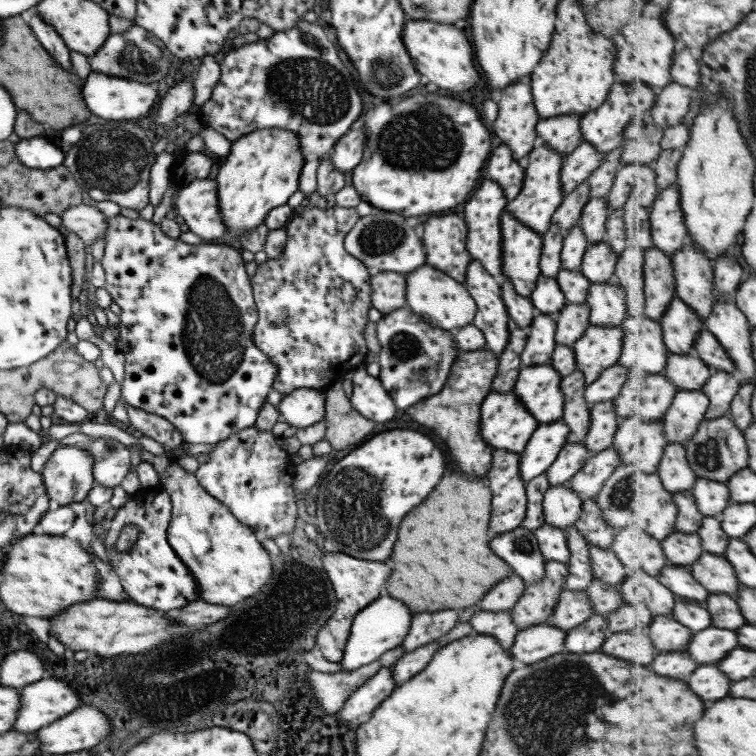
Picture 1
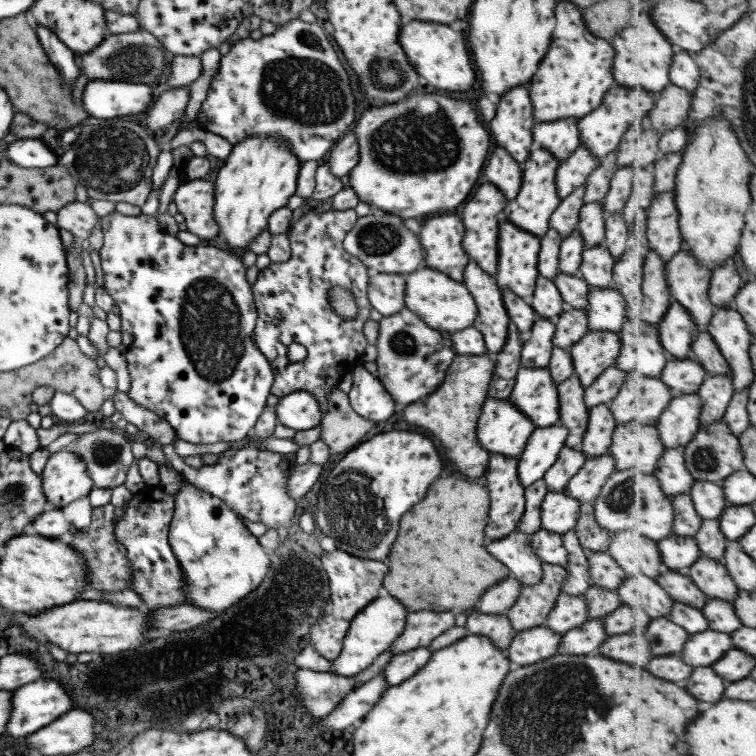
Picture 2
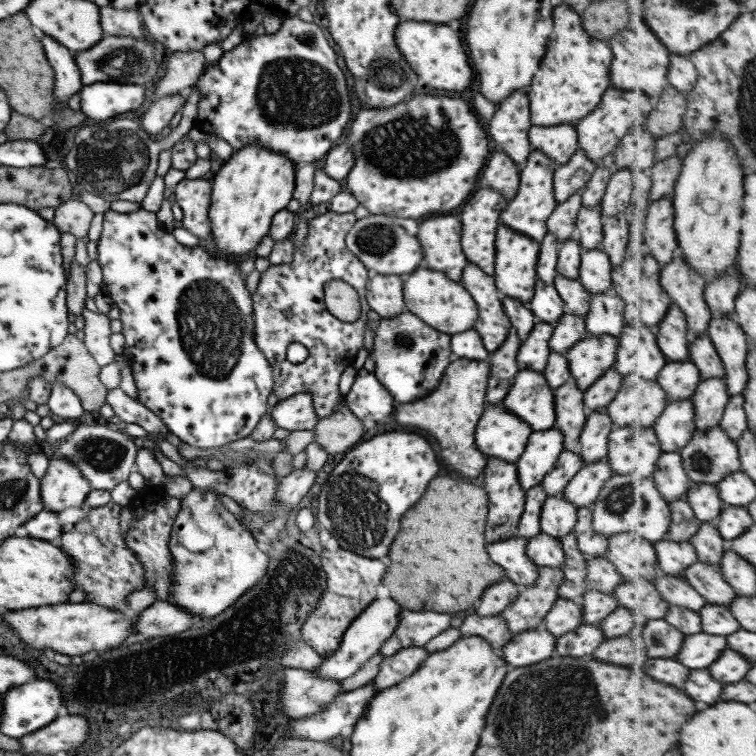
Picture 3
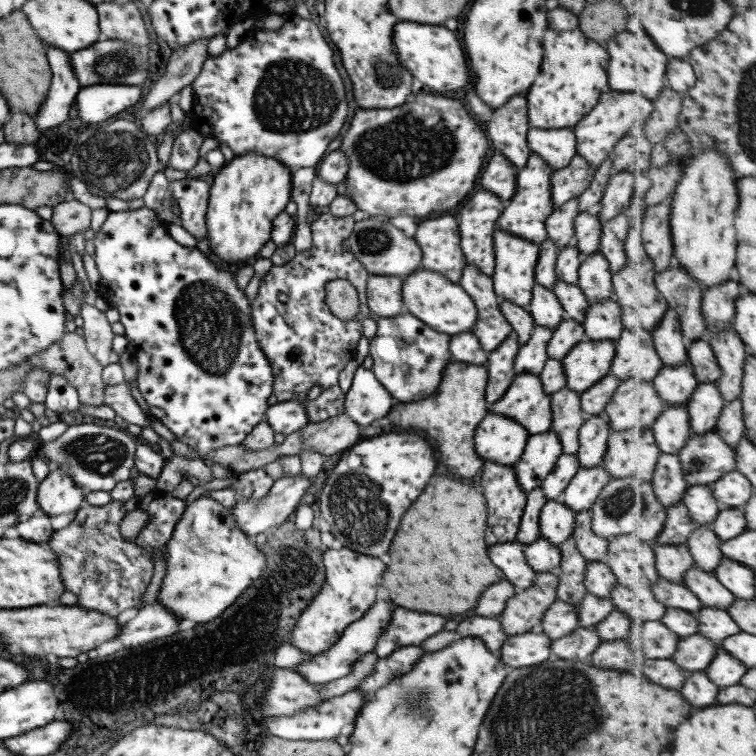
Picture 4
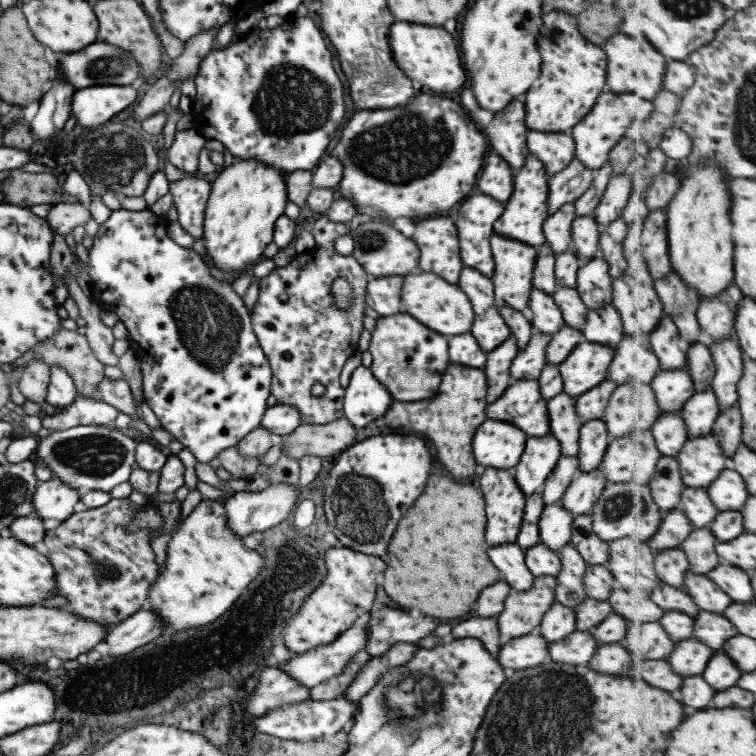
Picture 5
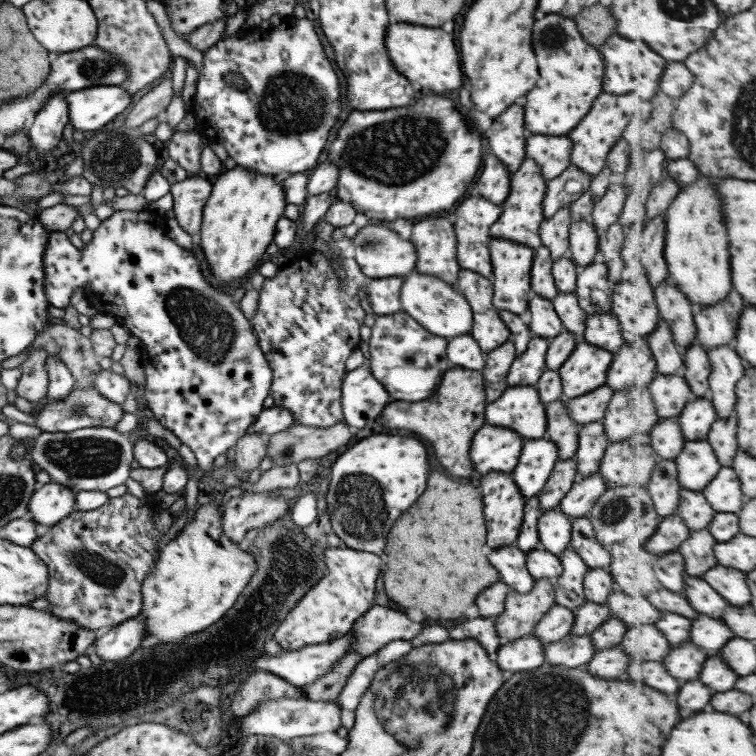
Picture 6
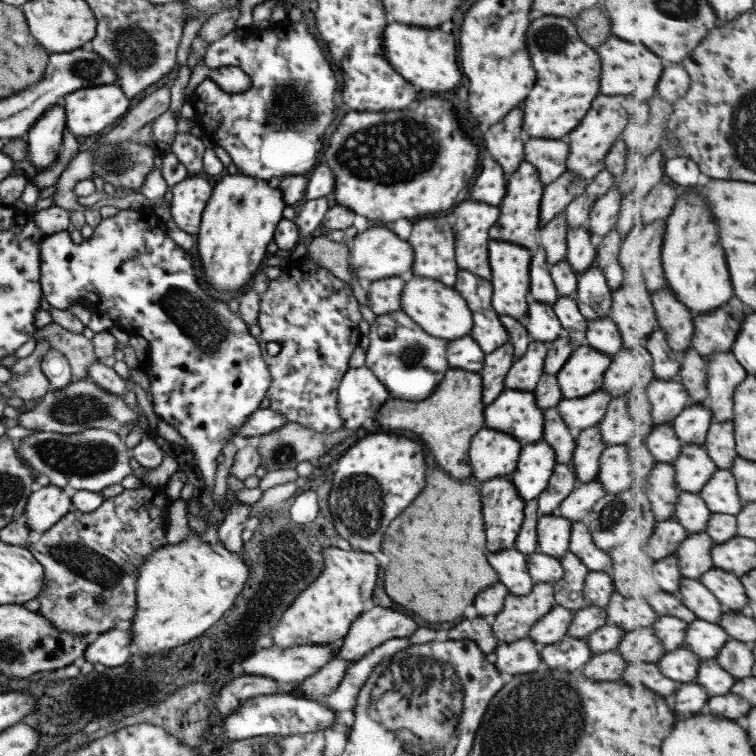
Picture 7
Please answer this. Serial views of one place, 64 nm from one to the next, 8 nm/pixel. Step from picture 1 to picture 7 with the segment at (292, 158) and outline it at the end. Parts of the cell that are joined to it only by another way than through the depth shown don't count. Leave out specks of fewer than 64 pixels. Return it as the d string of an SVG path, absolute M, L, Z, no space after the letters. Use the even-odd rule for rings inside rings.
M240 172L235 174L227 173L222 176L221 179L213 186L211 196L209 196L207 202L205 203L205 208L201 211L198 234L195 236L197 254L203 270L203 276L205 276L205 281L202 281L202 278L200 279L202 284L207 282L208 285L213 286L213 288L215 290L219 290L219 292L223 292L223 290L225 290L225 292L233 292L233 290L239 290L241 286L243 286L246 282L249 282L254 274L263 267L265 259L268 257L266 254L266 246L273 240L276 224L282 219L281 212L283 212L283 208L285 208L285 206L286 204L282 199L282 194L280 193L280 190L276 188L274 182L266 179L251 178L251 176L241 174Z

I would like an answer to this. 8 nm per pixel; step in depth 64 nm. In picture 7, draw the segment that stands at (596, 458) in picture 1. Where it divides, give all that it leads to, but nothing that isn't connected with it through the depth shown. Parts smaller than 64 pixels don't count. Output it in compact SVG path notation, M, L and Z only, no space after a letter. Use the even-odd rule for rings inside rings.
M596 479L584 483L577 482L569 495L561 500L556 513L570 523L585 520L595 501L603 496L603 487Z

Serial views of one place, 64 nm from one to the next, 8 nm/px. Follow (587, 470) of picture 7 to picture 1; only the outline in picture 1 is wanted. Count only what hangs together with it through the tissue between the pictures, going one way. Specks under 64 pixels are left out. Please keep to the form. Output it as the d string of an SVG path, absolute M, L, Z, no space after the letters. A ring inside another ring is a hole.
M612 401L595 403L589 409L589 428L581 443L592 454L612 446L619 418Z

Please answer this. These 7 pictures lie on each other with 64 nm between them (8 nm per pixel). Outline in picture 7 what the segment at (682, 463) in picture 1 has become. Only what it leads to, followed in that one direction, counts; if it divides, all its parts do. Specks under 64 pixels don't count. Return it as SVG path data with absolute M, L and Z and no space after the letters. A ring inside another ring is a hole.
M657 463L648 481L644 485L645 494L652 502L652 511L658 522L674 517L681 491L675 481L675 466L673 463Z

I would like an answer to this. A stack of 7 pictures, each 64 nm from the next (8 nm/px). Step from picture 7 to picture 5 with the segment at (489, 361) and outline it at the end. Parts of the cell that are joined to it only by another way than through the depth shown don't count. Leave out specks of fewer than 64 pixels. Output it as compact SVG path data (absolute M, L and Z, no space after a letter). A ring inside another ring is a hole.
M509 335L493 350L486 351L486 361L481 368L486 378L486 403L492 403L510 385L509 367L515 358L518 348L513 335Z

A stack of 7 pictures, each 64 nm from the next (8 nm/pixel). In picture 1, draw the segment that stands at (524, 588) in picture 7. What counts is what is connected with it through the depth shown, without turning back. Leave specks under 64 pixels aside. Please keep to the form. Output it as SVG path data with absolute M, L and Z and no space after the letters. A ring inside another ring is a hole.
M518 527L513 532L499 534L491 538L489 548L501 560L505 560L525 584L543 578L545 559L539 550L533 531Z

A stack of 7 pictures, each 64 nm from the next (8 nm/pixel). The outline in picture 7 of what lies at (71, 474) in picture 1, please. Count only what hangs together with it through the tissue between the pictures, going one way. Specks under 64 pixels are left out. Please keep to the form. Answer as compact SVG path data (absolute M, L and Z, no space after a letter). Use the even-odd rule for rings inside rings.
M53 485L37 487L25 503L25 526L31 531L45 532L71 510L70 496Z

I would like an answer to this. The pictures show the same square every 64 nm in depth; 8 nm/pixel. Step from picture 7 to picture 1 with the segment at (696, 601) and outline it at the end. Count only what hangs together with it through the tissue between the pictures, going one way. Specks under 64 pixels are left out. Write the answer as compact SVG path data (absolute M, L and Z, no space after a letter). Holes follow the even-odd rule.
M704 552L690 567L693 576L713 594L726 594L737 598L740 580L735 567L725 555Z

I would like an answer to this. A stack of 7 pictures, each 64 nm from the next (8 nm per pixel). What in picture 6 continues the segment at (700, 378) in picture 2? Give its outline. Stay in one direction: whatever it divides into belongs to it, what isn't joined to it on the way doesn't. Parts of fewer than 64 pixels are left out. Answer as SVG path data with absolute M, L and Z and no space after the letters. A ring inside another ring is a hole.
M683 373L657 374L648 387L653 400L649 408L653 409L654 420L677 418L687 403L697 398Z

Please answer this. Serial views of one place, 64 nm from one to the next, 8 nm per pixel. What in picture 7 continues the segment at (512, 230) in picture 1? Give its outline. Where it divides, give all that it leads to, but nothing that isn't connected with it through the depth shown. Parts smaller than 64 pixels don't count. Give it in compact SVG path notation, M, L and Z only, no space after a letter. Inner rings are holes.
M489 240L489 267L491 273L492 297L491 308L499 315L506 314L519 320L526 316L529 300L529 262L532 251L521 245L506 243L505 241Z

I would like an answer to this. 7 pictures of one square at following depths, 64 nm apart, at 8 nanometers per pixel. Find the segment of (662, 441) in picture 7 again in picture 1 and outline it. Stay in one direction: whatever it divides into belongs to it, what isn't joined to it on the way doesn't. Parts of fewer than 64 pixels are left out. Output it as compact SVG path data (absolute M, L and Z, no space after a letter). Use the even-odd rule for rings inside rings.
M679 390L663 418L669 443L687 443L706 419L710 398L702 390Z

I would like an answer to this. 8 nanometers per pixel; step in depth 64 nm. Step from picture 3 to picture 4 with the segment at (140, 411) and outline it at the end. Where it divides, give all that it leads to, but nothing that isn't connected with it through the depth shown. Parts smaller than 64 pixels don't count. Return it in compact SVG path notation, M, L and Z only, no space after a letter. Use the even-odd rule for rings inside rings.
M125 382L105 385L102 403L109 405L122 418L123 425L137 424L141 428L150 425L151 419L137 406Z

